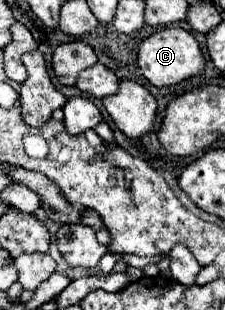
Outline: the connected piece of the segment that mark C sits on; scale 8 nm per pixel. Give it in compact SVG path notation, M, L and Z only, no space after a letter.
M166 27L162 31L152 33L148 39L144 39L140 43L138 67L142 69L144 77L154 87L168 87L168 85L176 85L184 79L198 75L206 67L206 59L192 33L188 33L186 29L180 29L180 27Z

